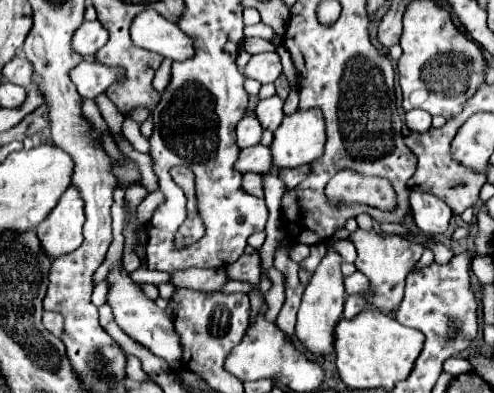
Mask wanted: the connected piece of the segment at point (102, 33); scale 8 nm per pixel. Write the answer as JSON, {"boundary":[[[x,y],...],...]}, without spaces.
{"boundary":[[[83,21],[71,39],[71,47],[79,55],[93,55],[107,43],[107,31],[99,21]]]}

